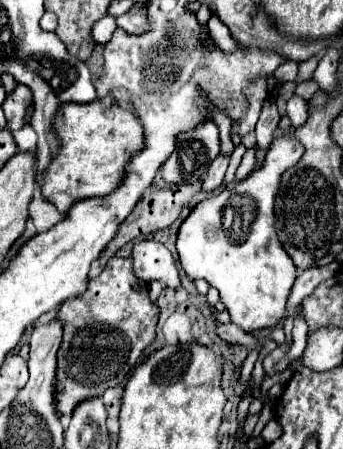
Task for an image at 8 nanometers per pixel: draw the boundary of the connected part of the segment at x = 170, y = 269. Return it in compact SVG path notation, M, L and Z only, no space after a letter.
M138 241L134 245L132 259L134 259L134 275L138 279L144 279L146 283L152 279L158 279L172 289L182 287L172 253L162 243Z

